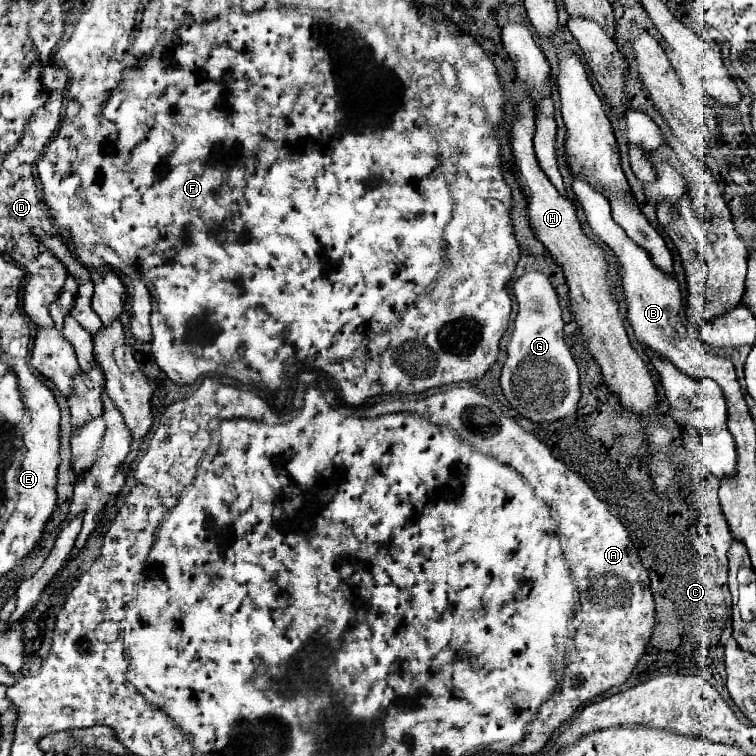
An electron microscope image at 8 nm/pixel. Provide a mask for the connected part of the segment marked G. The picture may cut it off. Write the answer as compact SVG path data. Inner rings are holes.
M528 272L514 282L514 296L518 302L518 316L508 344L508 358L502 366L502 392L520 416L536 424L572 416L580 400L580 376L578 366L564 342L564 322L560 318L558 294L548 276Z

